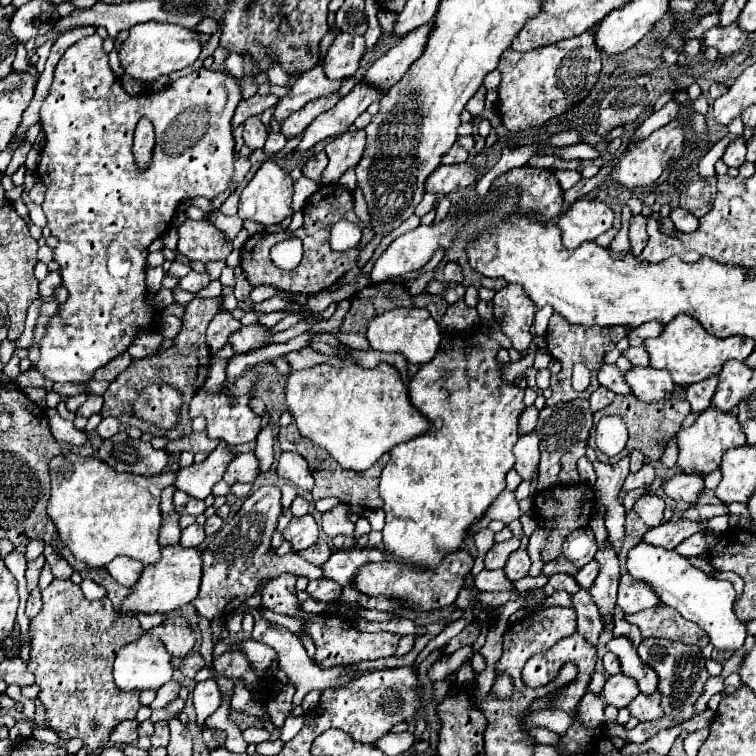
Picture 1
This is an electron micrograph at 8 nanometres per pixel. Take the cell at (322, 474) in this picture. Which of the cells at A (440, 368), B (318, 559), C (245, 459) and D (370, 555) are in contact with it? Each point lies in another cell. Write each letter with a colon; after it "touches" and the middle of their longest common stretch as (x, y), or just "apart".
A: touches (378, 480)
B: apart
C: apart
D: apart

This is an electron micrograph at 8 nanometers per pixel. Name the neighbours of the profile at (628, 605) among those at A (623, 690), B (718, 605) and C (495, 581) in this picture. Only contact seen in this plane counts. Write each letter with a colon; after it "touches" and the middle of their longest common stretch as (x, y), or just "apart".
A: apart
B: touches (647, 584)
C: apart

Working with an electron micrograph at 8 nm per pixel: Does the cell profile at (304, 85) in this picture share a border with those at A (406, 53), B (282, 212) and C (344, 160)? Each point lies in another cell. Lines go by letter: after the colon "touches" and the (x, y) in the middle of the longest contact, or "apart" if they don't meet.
A: apart
B: apart
C: apart

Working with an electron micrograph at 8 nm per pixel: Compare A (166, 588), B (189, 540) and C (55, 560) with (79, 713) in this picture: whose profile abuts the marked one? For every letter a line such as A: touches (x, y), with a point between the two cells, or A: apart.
A: touches (124, 613)
B: apart
C: touches (62, 578)

